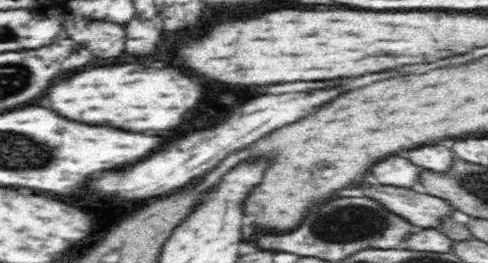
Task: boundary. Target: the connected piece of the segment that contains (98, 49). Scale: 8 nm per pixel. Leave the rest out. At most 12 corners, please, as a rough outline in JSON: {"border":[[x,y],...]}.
{"border":[[65,19],[69,37],[99,57],[125,51],[115,23]]}

